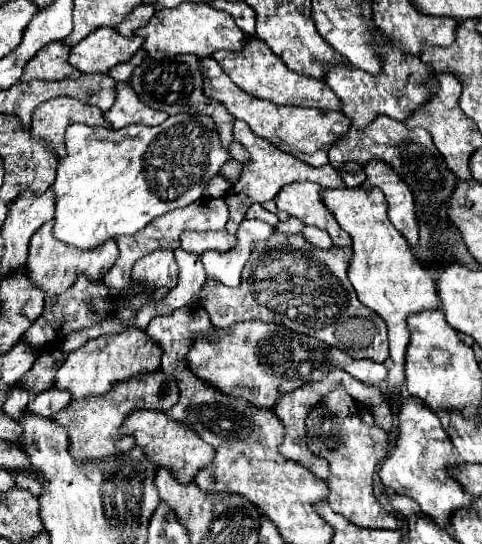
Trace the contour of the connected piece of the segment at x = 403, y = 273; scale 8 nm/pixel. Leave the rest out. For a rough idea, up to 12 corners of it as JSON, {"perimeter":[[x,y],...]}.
{"perimeter":[[375,187],[321,189],[353,239],[347,277],[387,325],[405,383],[407,315],[439,309]]}

